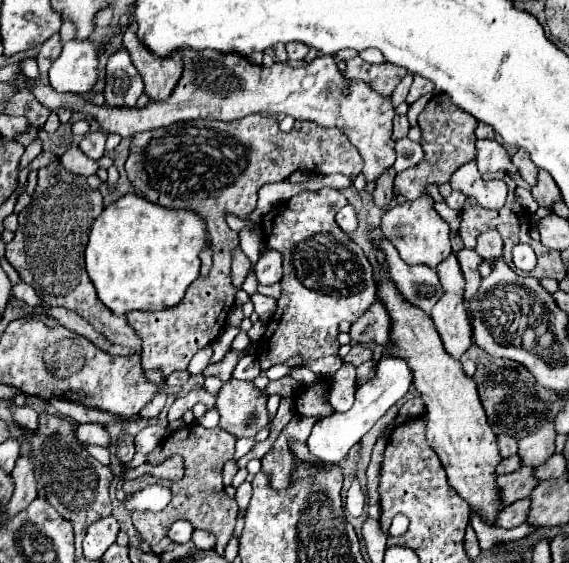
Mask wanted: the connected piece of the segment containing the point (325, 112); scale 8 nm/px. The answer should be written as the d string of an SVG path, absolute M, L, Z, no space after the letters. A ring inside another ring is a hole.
M54 34L46 44L40 48L40 54L36 56L38 66L40 66L40 76L38 80L24 78L34 94L34 98L50 108L52 112L58 112L60 108L66 108L70 112L80 112L92 118L94 122L100 124L102 130L106 132L116 132L122 138L134 136L138 132L154 130L178 120L198 120L198 118L208 118L208 120L238 120L248 114L284 114L292 116L296 120L310 120L316 122L324 128L340 128L348 136L348 140L360 150L360 156L364 160L364 176L366 182L376 180L386 166L392 166L396 160L394 154L394 138L392 138L392 118L394 118L394 104L390 96L378 94L374 88L370 88L366 82L360 80L350 80L342 76L338 70L336 62L332 56L318 56L314 62L306 66L288 66L274 62L270 68L252 64L246 56L236 56L236 54L224 54L224 52L214 52L214 50L192 50L184 48L182 50L182 60L184 60L184 70L182 76L166 100L152 100L146 106L138 108L116 108L116 106L96 106L88 102L80 94L60 94L56 92L50 82L48 82L48 68L52 62L60 56L62 44L60 36ZM348 86L348 96L342 94L342 88Z

